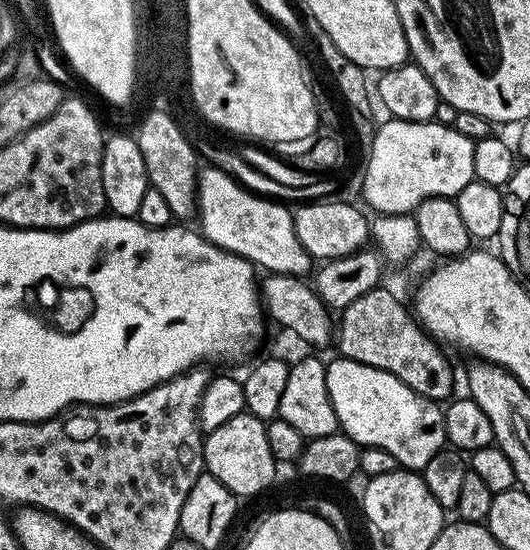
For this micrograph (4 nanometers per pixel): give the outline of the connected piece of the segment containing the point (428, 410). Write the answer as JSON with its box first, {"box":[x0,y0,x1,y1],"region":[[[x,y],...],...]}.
{"box":[326,357,447,469],"region":[[[334,357],[326,363],[326,377],[339,428],[362,447],[379,447],[392,453],[403,468],[420,469],[447,446],[443,408],[435,400],[408,389],[392,373]]]}

